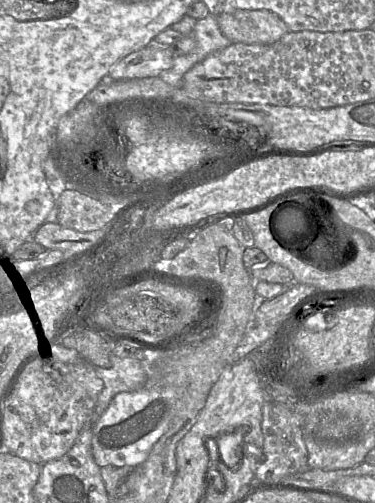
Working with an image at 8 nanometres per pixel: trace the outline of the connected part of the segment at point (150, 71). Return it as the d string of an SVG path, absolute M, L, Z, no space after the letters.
M153 41L129 53L110 69L109 76L115 80L158 77L172 66L174 50L170 46L153 44Z

